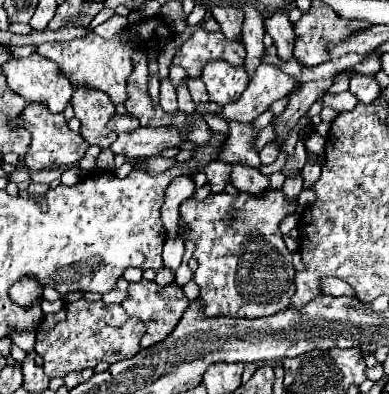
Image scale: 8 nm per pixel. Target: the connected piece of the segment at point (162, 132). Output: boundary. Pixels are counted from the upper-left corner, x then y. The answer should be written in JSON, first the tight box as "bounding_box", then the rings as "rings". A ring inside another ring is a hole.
{"bounding_box":[111,127,181,161],"rings":[[[139,127],[129,133],[119,133],[117,141],[111,145],[111,151],[123,153],[131,161],[149,159],[161,155],[163,149],[175,147],[181,143],[181,133],[175,127]]]}

